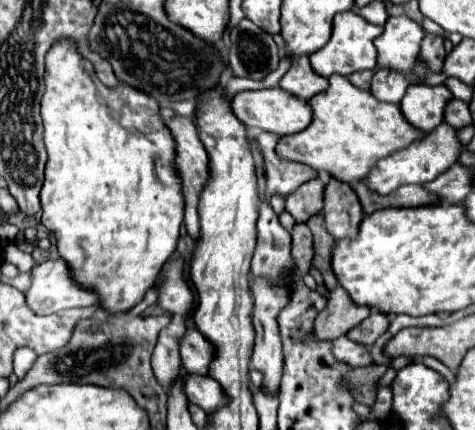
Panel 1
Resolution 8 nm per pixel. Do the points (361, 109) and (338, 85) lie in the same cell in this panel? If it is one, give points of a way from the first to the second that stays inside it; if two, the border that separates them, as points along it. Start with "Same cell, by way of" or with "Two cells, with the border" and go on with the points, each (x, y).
Same cell, by way of (359, 111)

